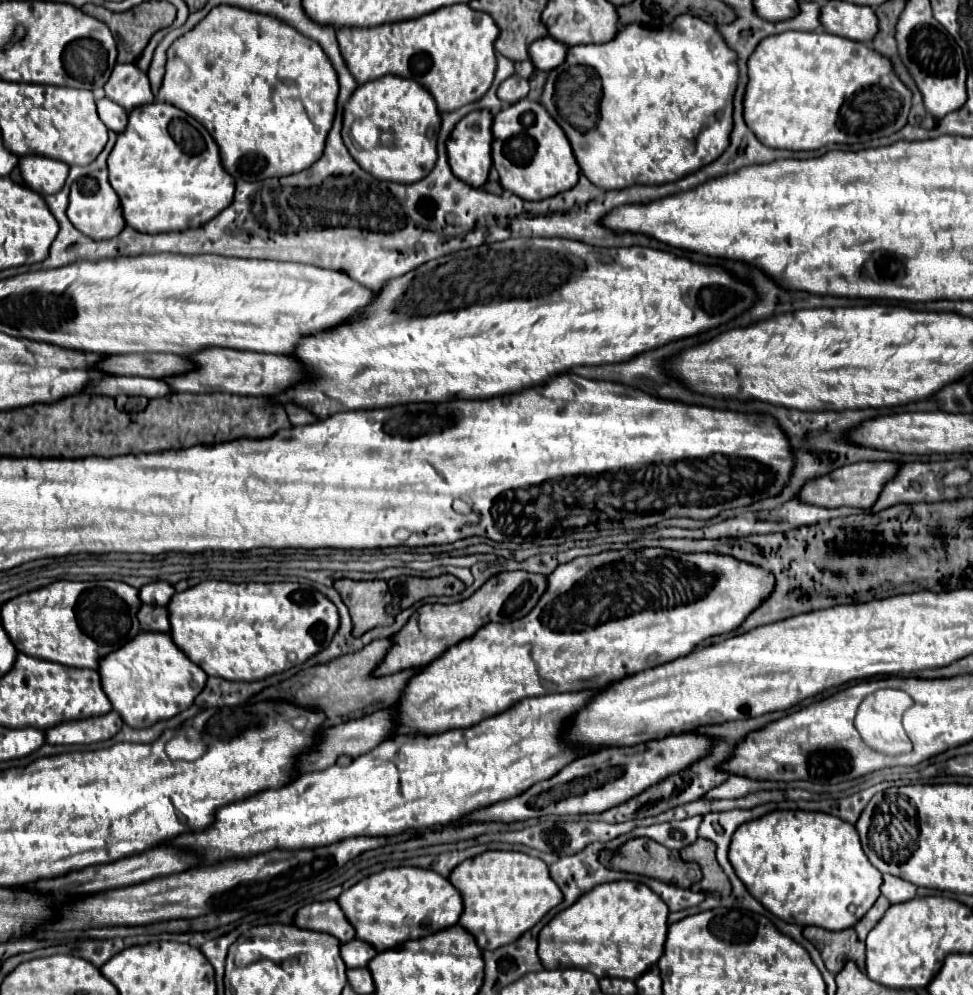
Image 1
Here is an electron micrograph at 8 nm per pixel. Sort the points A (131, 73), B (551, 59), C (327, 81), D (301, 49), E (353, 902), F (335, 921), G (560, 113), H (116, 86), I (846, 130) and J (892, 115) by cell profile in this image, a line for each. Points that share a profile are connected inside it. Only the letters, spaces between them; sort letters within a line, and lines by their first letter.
A H
B
C D
E
F
G
I J

